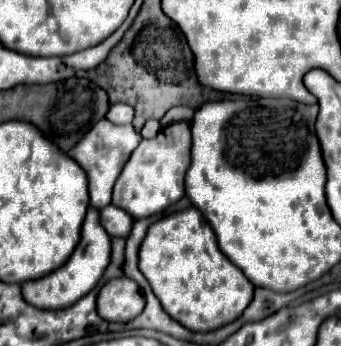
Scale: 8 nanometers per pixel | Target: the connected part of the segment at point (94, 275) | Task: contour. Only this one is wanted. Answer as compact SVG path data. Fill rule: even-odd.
M94 208L88 210L86 220L82 224L82 240L76 246L74 254L68 258L68 262L64 266L60 266L58 270L36 278L36 280L28 280L22 284L22 296L38 308L44 310L60 310L60 308L68 308L72 306L76 300L80 300L82 296L86 296L102 278L104 270L110 264L110 254L112 254L112 238L106 236L106 230L102 228L102 222L98 220L98 212L94 212Z

